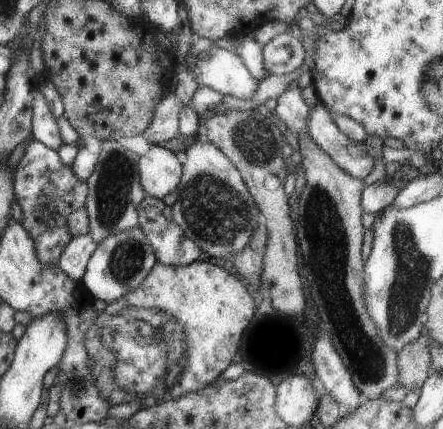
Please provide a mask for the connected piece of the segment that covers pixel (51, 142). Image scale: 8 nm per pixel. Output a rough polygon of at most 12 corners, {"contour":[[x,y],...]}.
{"contour":[[33,94],[29,130],[51,150],[63,144],[44,95]]}

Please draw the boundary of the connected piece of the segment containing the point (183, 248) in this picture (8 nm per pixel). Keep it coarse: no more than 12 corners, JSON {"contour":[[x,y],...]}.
{"contour":[[145,195],[138,225],[161,264],[188,265],[200,248],[161,199]]}

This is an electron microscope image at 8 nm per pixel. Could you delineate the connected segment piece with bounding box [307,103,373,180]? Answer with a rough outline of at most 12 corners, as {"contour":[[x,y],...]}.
{"contour":[[321,103],[308,136],[345,174],[363,180],[373,158],[353,145]]}

